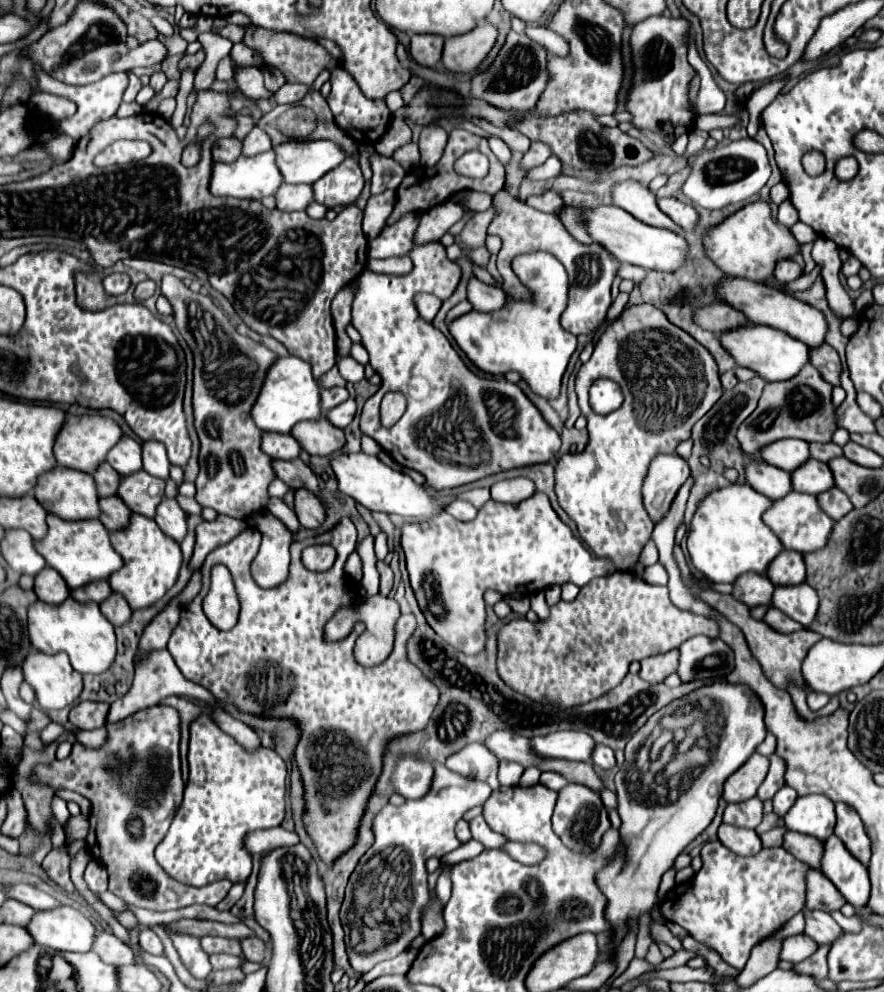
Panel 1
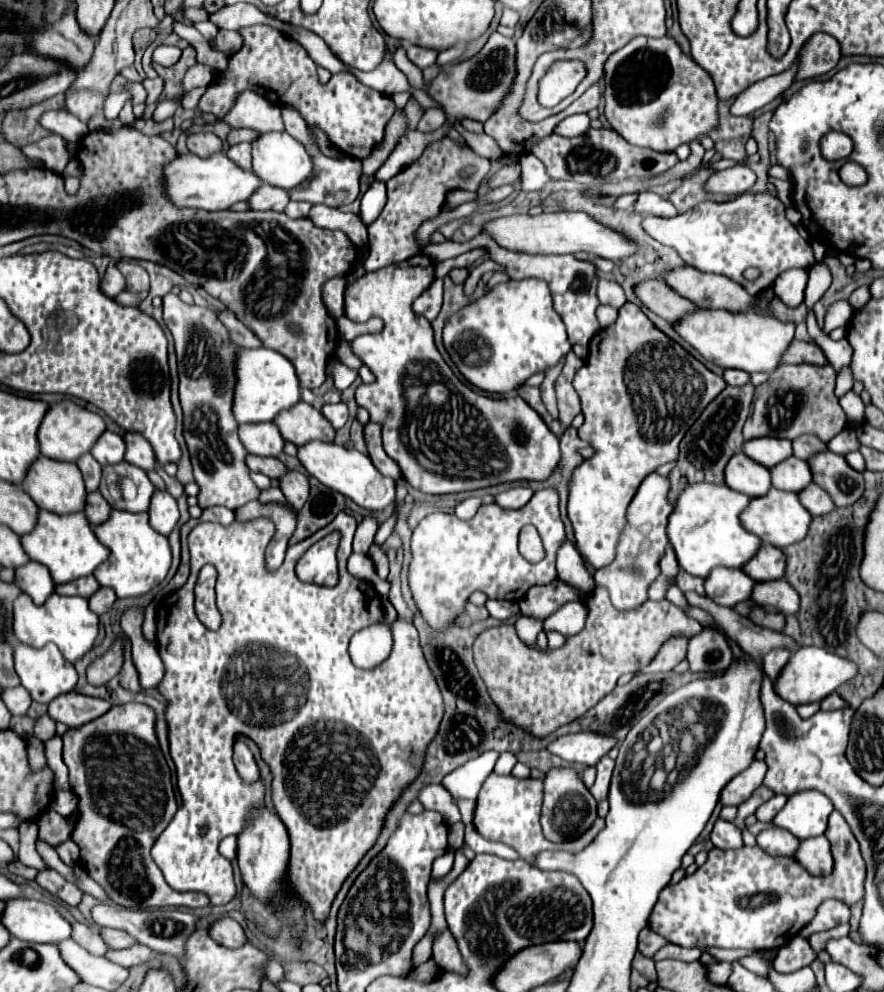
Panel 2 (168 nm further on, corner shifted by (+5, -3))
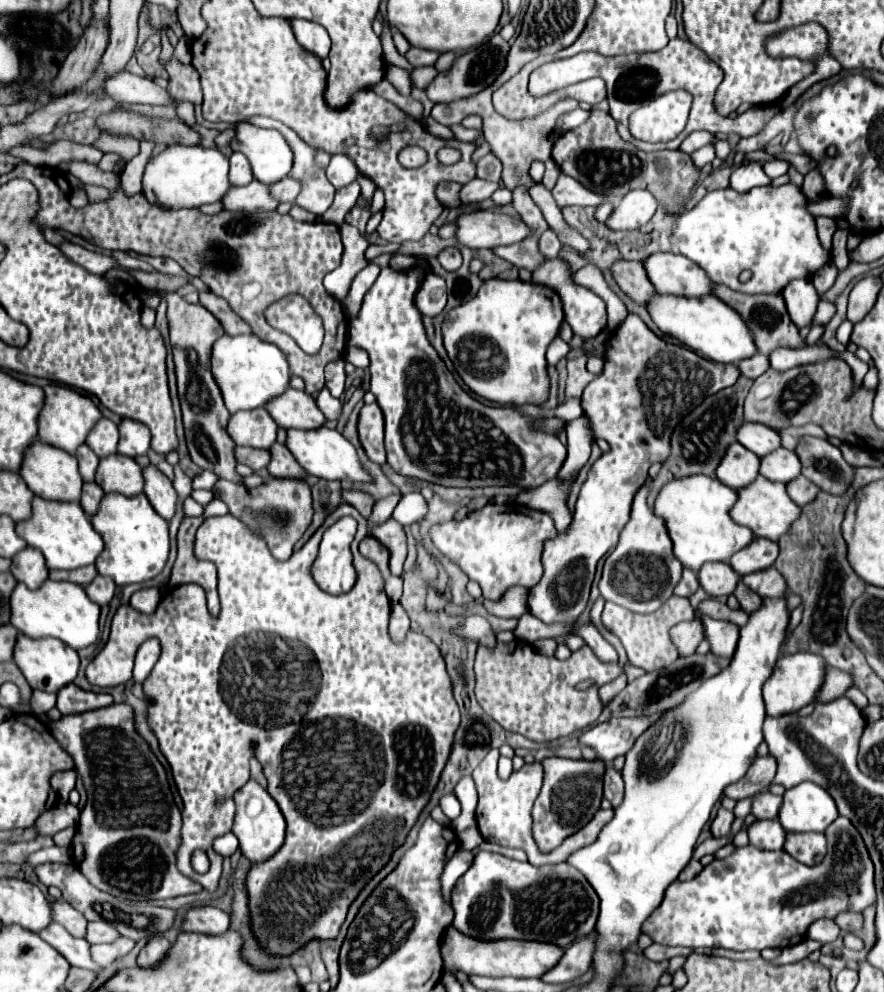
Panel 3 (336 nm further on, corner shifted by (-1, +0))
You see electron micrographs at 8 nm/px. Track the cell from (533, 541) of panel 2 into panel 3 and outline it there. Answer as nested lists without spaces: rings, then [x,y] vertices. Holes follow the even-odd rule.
[[[628,314],[624,324],[612,332],[612,338],[608,340],[606,348],[604,370],[586,386],[582,394],[582,408],[584,414],[590,418],[594,436],[604,438],[610,444],[610,450],[592,464],[588,478],[582,484],[580,496],[576,500],[568,532],[562,532],[556,538],[544,542],[544,552],[542,552],[544,576],[536,586],[528,590],[528,612],[532,612],[532,616],[542,620],[544,624],[554,624],[554,622],[574,624],[578,620],[578,616],[584,612],[588,602],[596,564],[608,550],[612,550],[618,544],[618,534],[630,518],[632,498],[636,490],[646,482],[650,464],[662,462],[670,454],[672,432],[658,432],[658,428],[662,426],[670,428],[672,424],[676,424],[676,420],[686,416],[686,412],[698,406],[706,396],[712,396],[718,390],[736,384],[738,376],[740,370],[734,364],[718,364],[694,356],[694,352],[684,350],[684,346],[674,346],[660,340],[656,334],[652,334],[646,328],[646,324],[636,314]]]

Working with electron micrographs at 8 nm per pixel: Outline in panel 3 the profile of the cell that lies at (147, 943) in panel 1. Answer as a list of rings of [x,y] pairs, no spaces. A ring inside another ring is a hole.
[[[98,920],[98,922],[88,922],[86,926],[86,940],[88,944],[98,944],[98,942],[114,942],[120,934],[116,928],[112,928],[108,922]]]

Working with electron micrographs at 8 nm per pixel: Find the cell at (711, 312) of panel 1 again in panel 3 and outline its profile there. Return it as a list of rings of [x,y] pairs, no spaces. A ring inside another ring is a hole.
[[[618,260],[612,268],[612,278],[620,286],[620,290],[632,298],[638,304],[646,304],[654,294],[654,286],[646,276],[646,270],[640,262],[630,262],[630,260]]]

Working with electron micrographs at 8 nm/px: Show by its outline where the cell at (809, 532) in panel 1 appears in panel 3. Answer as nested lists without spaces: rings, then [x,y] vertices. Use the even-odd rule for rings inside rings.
[[[756,476],[756,480],[748,488],[740,488],[736,506],[732,506],[732,520],[736,520],[736,524],[748,526],[754,532],[754,536],[762,536],[774,542],[784,532],[788,532],[790,524],[798,516],[800,516],[800,506],[790,500],[790,496],[786,494],[786,486],[780,482],[770,482],[764,476]]]

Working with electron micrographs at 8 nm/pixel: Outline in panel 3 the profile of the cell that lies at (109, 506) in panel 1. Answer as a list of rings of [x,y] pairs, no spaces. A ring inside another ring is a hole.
[[[84,482],[80,506],[84,508],[84,512],[88,516],[94,516],[98,512],[98,504],[100,504],[102,496],[104,496],[104,492],[102,492],[102,488],[96,482]]]

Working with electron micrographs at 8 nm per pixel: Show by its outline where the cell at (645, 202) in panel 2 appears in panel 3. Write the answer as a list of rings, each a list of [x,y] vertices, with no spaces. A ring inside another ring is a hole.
[[[646,190],[628,192],[612,210],[606,224],[612,230],[634,230],[644,226],[656,212],[658,204]]]

